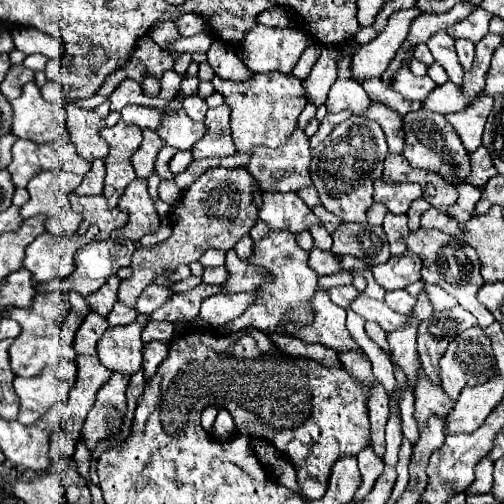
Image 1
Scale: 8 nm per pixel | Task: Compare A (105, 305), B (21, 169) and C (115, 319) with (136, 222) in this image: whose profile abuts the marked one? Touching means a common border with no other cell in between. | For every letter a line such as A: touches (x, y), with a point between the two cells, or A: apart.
A: apart
B: apart
C: apart

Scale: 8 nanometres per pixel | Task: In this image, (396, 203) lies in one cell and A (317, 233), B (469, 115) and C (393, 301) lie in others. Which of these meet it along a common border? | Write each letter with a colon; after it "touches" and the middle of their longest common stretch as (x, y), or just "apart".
A: apart
B: apart
C: apart

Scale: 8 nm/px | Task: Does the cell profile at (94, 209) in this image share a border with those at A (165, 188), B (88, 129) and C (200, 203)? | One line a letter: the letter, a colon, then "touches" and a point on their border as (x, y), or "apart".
A: apart
B: apart
C: apart

